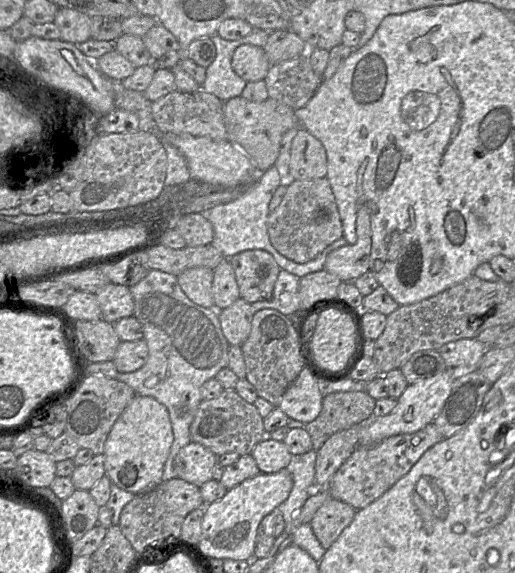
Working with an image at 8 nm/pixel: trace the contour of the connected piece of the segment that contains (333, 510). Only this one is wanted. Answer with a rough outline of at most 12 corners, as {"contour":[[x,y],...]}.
{"contour":[[329,498],[310,526],[327,550],[352,522],[356,509]]}

